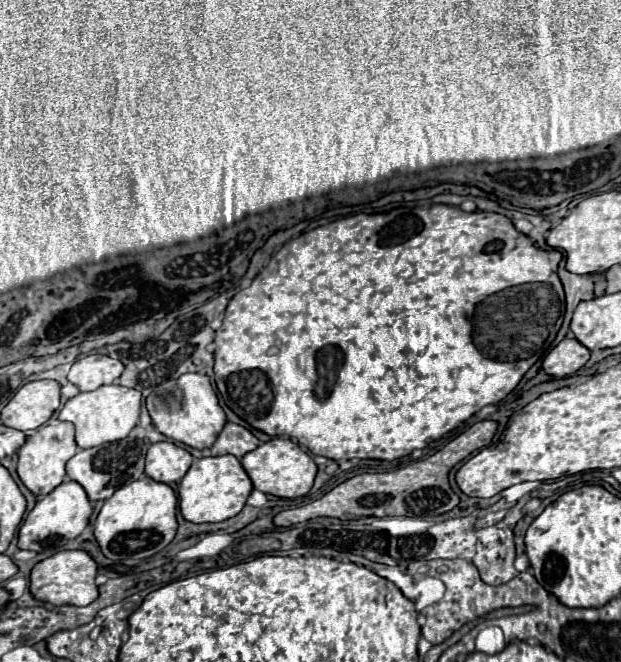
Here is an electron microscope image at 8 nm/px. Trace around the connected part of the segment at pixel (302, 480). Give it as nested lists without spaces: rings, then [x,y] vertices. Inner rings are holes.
[[[272,438],[266,444],[258,446],[256,450],[248,452],[242,458],[242,466],[244,466],[246,474],[250,476],[256,490],[278,496],[278,498],[288,498],[288,500],[306,496],[316,478],[316,464],[314,464],[312,456],[306,454],[296,442],[292,442],[288,438]]]

